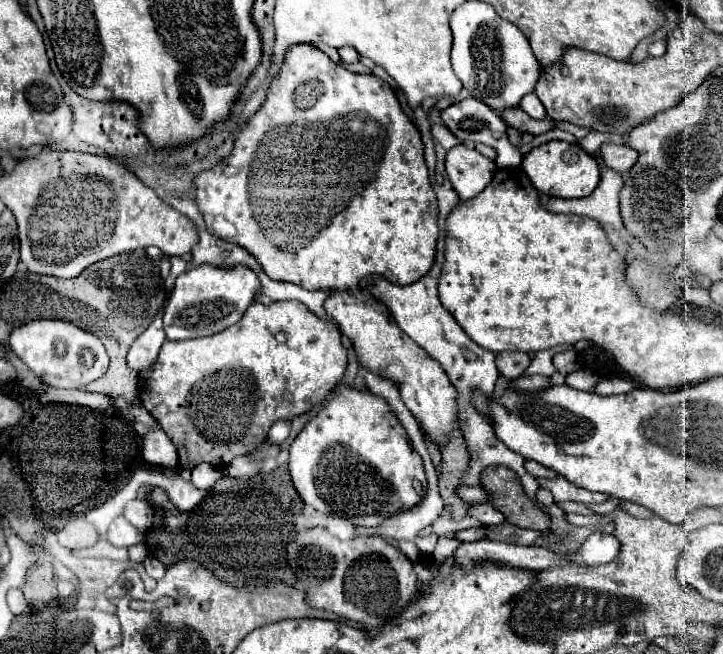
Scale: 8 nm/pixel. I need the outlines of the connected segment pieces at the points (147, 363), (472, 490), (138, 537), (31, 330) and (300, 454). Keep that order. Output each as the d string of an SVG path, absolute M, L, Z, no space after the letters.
M158 312L156 318L152 320L152 324L140 334L140 338L134 340L134 344L126 356L128 366L136 372L150 368L156 362L164 340L166 340L166 334L162 328L162 312Z
M460 486L458 490L460 498L464 498L470 504L482 504L482 502L490 502L490 492L484 490L482 486Z
M118 516L108 528L108 542L112 546L132 546L144 542L144 532L134 528L124 516Z
M32 320L32 322L26 322L22 326L18 326L12 334L10 334L10 340L8 340L12 352L38 376L42 378L44 383L48 386L42 386L38 390L40 394L40 400L42 402L64 402L64 404L80 404L80 406L92 406L92 396L89 391L85 389L86 384L98 380L106 370L108 370L108 354L106 354L106 348L102 344L102 340L70 322L64 322L64 320Z
M340 382L336 394L326 402L326 406L306 424L306 428L296 436L290 446L288 470L292 484L304 504L330 514L350 520L354 526L378 526L384 518L416 506L426 492L426 474L420 454L412 448L412 442L390 410L388 402L380 396L372 396L368 390L358 390L350 384Z

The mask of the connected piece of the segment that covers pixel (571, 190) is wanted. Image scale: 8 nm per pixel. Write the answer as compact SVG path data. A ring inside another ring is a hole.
M552 140L538 148L532 148L522 158L522 170L526 172L526 176L530 178L530 182L538 192L546 196L556 196L556 198L584 198L594 192L600 180L598 162L590 154L586 154L578 144L568 144L560 140Z

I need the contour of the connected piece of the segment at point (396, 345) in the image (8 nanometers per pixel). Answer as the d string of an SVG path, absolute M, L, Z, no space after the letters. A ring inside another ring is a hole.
M294 44L294 46L290 46L286 50L282 70L270 82L270 88L266 92L266 102L240 128L240 132L238 132L238 136L234 140L234 148L232 148L230 156L224 162L216 164L212 170L204 170L204 172L196 174L194 176L194 184L196 184L196 204L198 204L198 210L202 212L202 216L206 220L206 226L208 226L210 234L214 234L214 236L218 236L218 238L222 238L226 242L232 242L232 244L248 250L260 262L260 266L268 274L268 278L272 278L272 280L292 282L292 284L298 284L298 286L302 286L306 290L332 290L334 292L324 302L326 312L332 318L338 320L340 332L346 334L352 340L354 352L358 354L360 362L364 366L368 366L368 370L374 370L374 372L382 374L384 378L390 378L390 380L398 382L400 394L402 394L402 400L404 400L406 408L412 412L412 416L416 418L416 422L420 424L420 428L424 430L424 434L426 434L426 438L430 442L446 444L450 440L452 432L460 430L462 420L458 416L458 392L450 384L450 380L444 374L442 366L436 360L432 360L422 348L418 348L416 342L412 342L408 336L404 336L402 330L380 330L380 310L370 308L366 304L366 294L362 290L358 290L360 278L364 278L368 274L380 274L380 276L388 278L388 282L400 284L400 286L412 284L412 282L420 280L424 274L430 272L430 268L434 264L434 258L436 258L438 200L436 200L436 194L434 194L434 190L430 186L428 168L426 168L426 160L424 160L422 136L420 136L420 130L408 118L408 114L404 114L398 96L394 94L394 90L386 82L382 82L374 74L354 74L354 72L348 72L346 68L334 64L324 52L320 52L318 48L314 48L310 44ZM286 128L290 128L290 134L282 134L282 130L286 130Z

